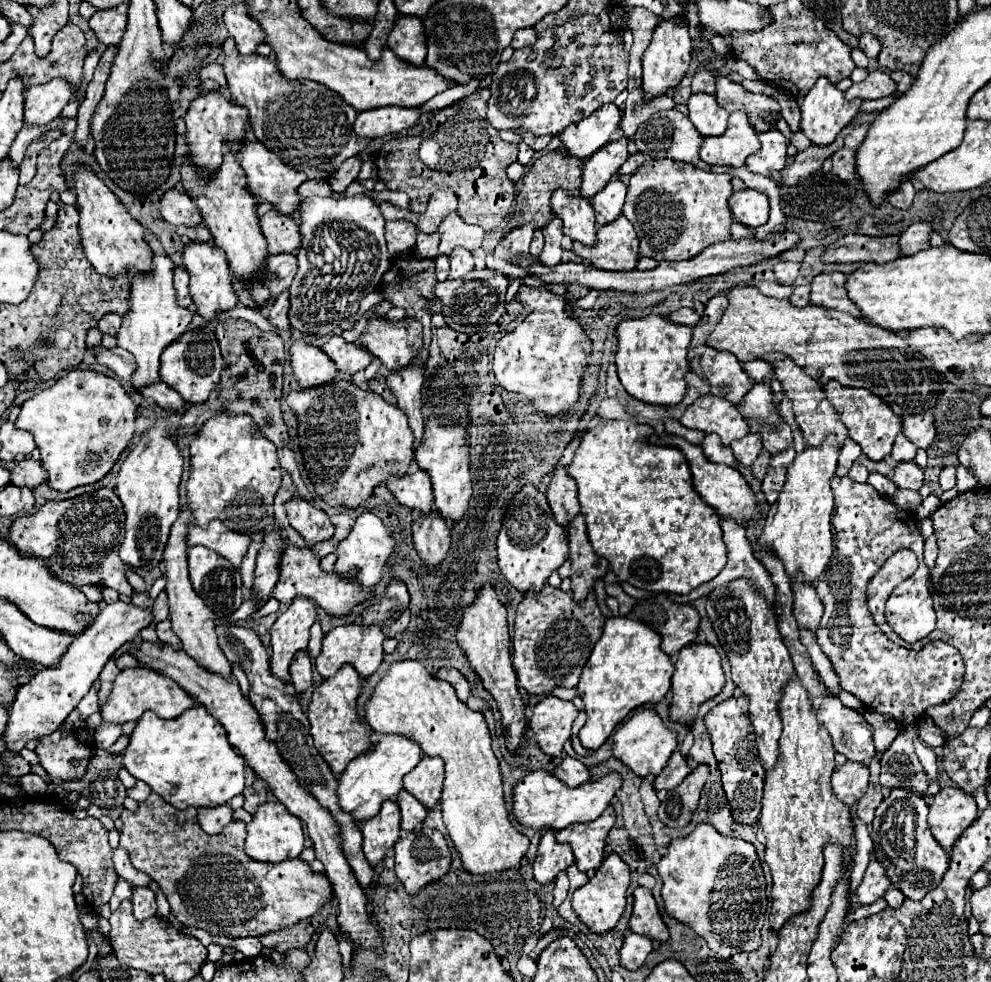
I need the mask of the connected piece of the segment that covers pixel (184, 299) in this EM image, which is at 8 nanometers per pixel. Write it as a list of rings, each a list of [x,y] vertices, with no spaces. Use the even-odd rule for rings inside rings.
[[[175,266],[175,272],[173,272],[173,284],[175,284],[175,292],[177,292],[177,300],[179,304],[183,304],[183,308],[191,308],[193,300],[191,300],[191,294],[189,294],[189,276],[187,276],[187,270],[183,266]]]

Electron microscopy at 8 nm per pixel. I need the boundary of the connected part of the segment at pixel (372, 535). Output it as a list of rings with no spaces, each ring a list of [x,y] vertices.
[[[371,512],[361,514],[355,520],[355,526],[351,530],[351,534],[337,546],[335,554],[337,554],[337,564],[335,564],[335,572],[339,572],[341,576],[355,576],[355,580],[359,580],[359,584],[373,588],[379,584],[385,564],[389,560],[389,556],[395,550],[395,540],[393,540],[393,530],[387,528],[381,518],[377,518]]]

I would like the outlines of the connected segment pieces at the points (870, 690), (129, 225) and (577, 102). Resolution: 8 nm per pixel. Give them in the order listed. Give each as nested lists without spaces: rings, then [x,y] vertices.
[[[835,476],[831,490],[835,494],[831,518],[833,556],[823,576],[815,582],[817,596],[825,606],[815,632],[817,644],[831,660],[843,690],[903,726],[917,724],[927,708],[945,704],[957,696],[963,682],[963,658],[959,650],[945,642],[929,642],[919,652],[913,652],[887,640],[867,608],[867,584],[881,564],[901,548],[913,550],[917,558],[921,558],[925,538],[917,528],[913,512],[909,516],[909,512],[897,508],[891,498],[877,494],[873,486],[853,482],[849,476]]]
[[[79,166],[75,174],[75,192],[77,192],[77,206],[81,216],[79,232],[83,238],[87,260],[93,264],[93,268],[107,278],[115,278],[119,274],[133,276],[137,272],[151,272],[153,250],[145,240],[145,228],[131,218],[127,208],[105,186],[105,182],[89,168]]]
[[[583,14],[565,22],[565,26],[555,28],[555,32],[545,32],[535,40],[533,46],[519,48],[513,52],[509,62],[497,66],[491,82],[491,98],[487,120],[497,130],[529,132],[533,136],[557,136],[569,124],[579,122],[593,114],[603,104],[611,104],[627,88],[627,66],[629,54],[623,48],[623,40],[613,28],[603,26],[599,16]]]

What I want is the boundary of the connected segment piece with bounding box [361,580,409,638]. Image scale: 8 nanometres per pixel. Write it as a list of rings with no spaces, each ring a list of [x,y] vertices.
[[[391,580],[385,598],[363,612],[363,624],[379,624],[387,638],[395,638],[409,624],[409,594],[405,584]]]

